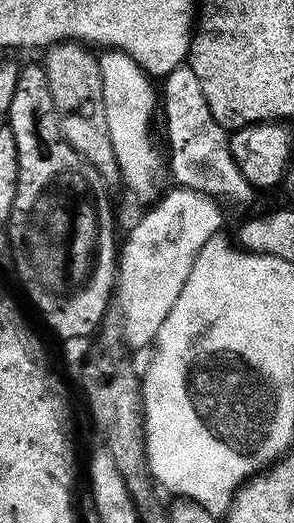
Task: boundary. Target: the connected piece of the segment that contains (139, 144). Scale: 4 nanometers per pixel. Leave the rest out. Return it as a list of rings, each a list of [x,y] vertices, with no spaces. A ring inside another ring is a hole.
[[[108,49],[98,57],[98,61],[108,133],[123,188],[126,187],[138,199],[153,200],[157,194],[156,185],[160,173],[160,155],[152,143],[150,133],[150,123],[155,109],[156,112],[158,109],[157,90],[155,93],[153,80],[126,52]]]

